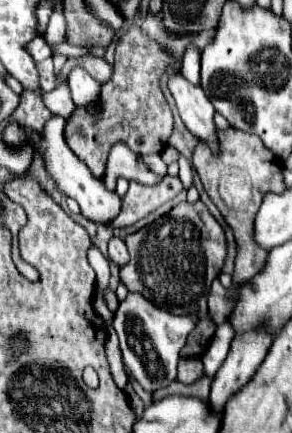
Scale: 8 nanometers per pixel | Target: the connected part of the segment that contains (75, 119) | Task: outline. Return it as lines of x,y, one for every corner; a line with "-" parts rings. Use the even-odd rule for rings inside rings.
129,26
119,38
129,38
129,56
125,52
115,52
113,78
101,86
101,112
93,116
83,108
75,108
63,130
67,146
89,166
95,178
103,178
113,144
125,142
133,152
145,156
161,152
173,130
173,116
159,84
161,74
171,64
171,58
155,40
147,38
139,26
-
135,42
139,42
139,46

